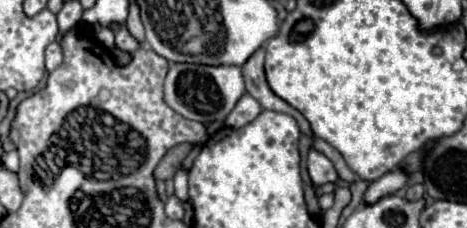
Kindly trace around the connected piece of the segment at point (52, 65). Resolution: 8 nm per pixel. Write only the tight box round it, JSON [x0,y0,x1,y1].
[45,42,63,70]

